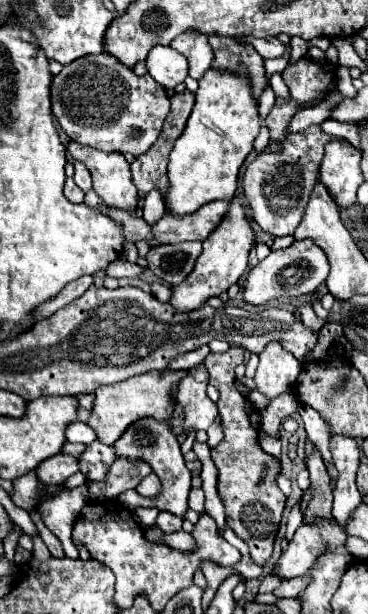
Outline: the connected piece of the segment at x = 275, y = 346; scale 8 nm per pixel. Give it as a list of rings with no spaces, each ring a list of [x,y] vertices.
[[[269,342],[259,354],[259,366],[255,374],[257,390],[269,400],[287,392],[299,376],[299,362],[279,342]]]

